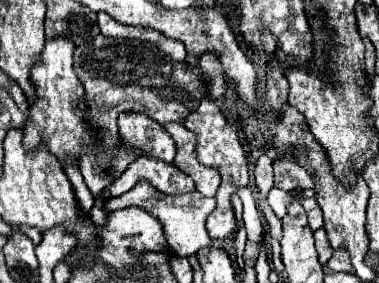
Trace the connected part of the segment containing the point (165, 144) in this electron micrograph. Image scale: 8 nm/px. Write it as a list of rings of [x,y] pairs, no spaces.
[[[129,110],[119,114],[117,124],[119,124],[119,134],[125,140],[125,146],[135,144],[135,148],[139,148],[139,144],[143,144],[143,148],[147,148],[145,156],[155,156],[167,163],[173,163],[177,152],[175,142],[171,140],[167,130],[151,116]]]

